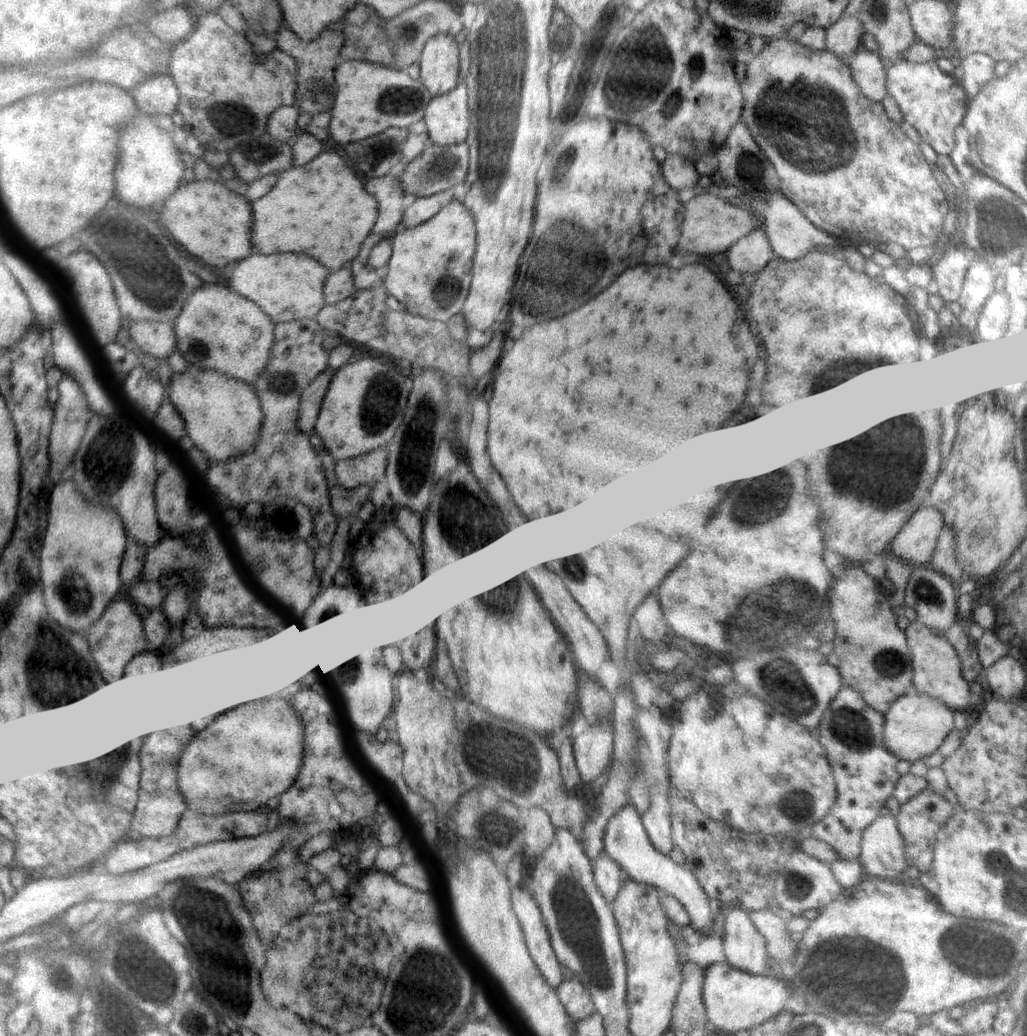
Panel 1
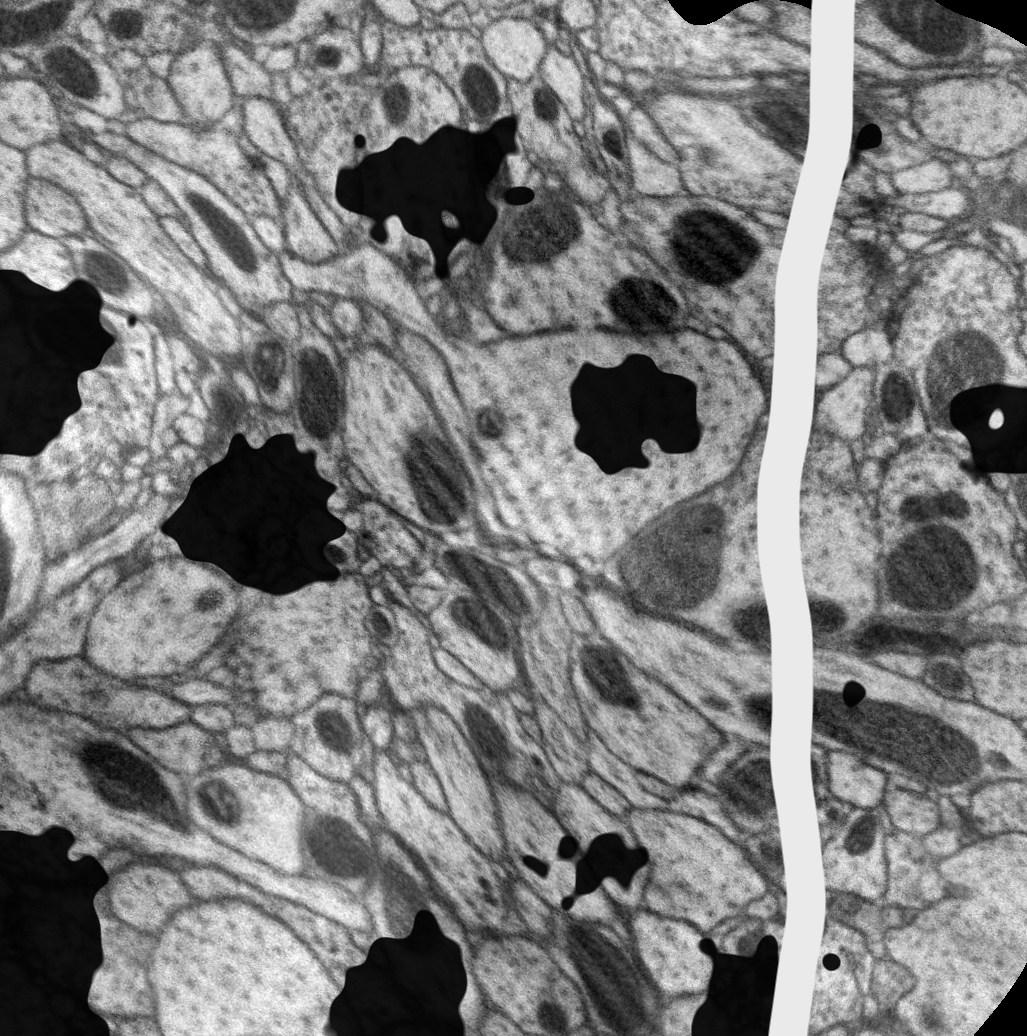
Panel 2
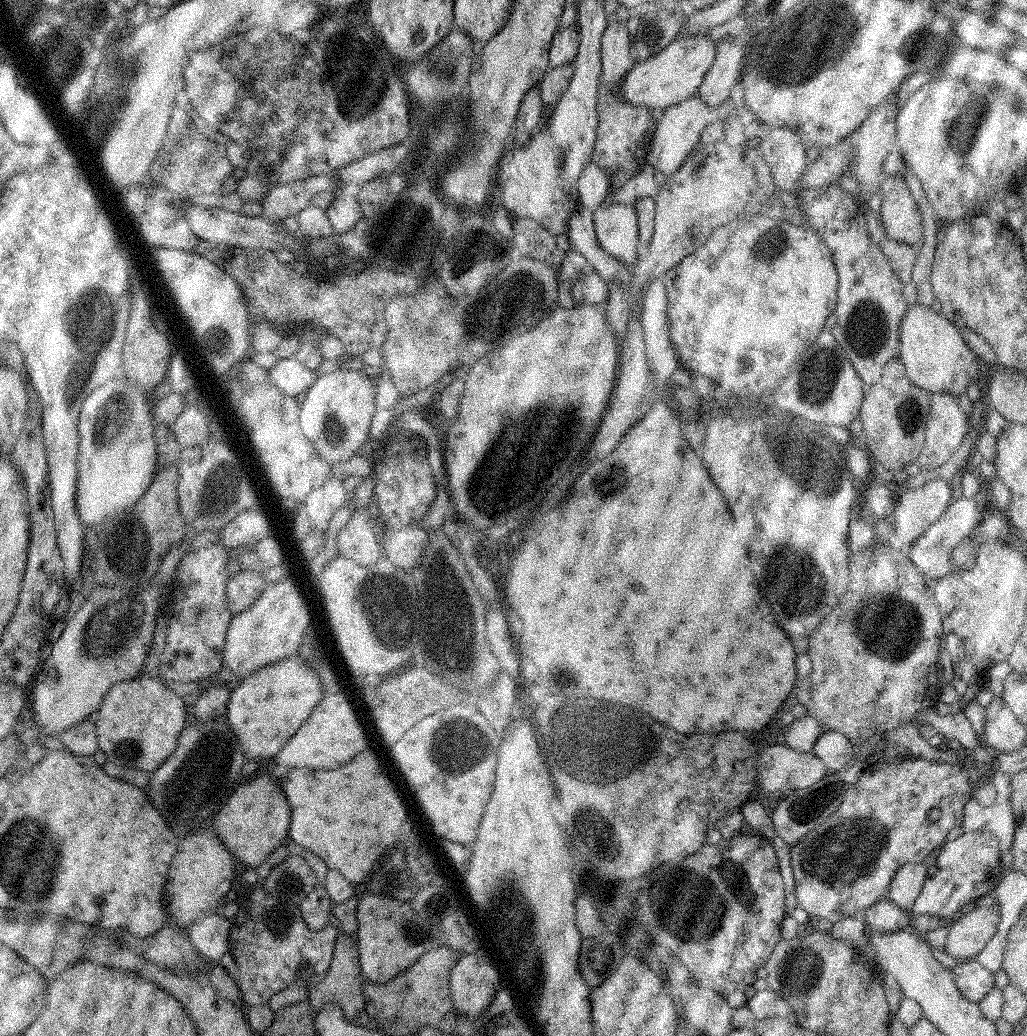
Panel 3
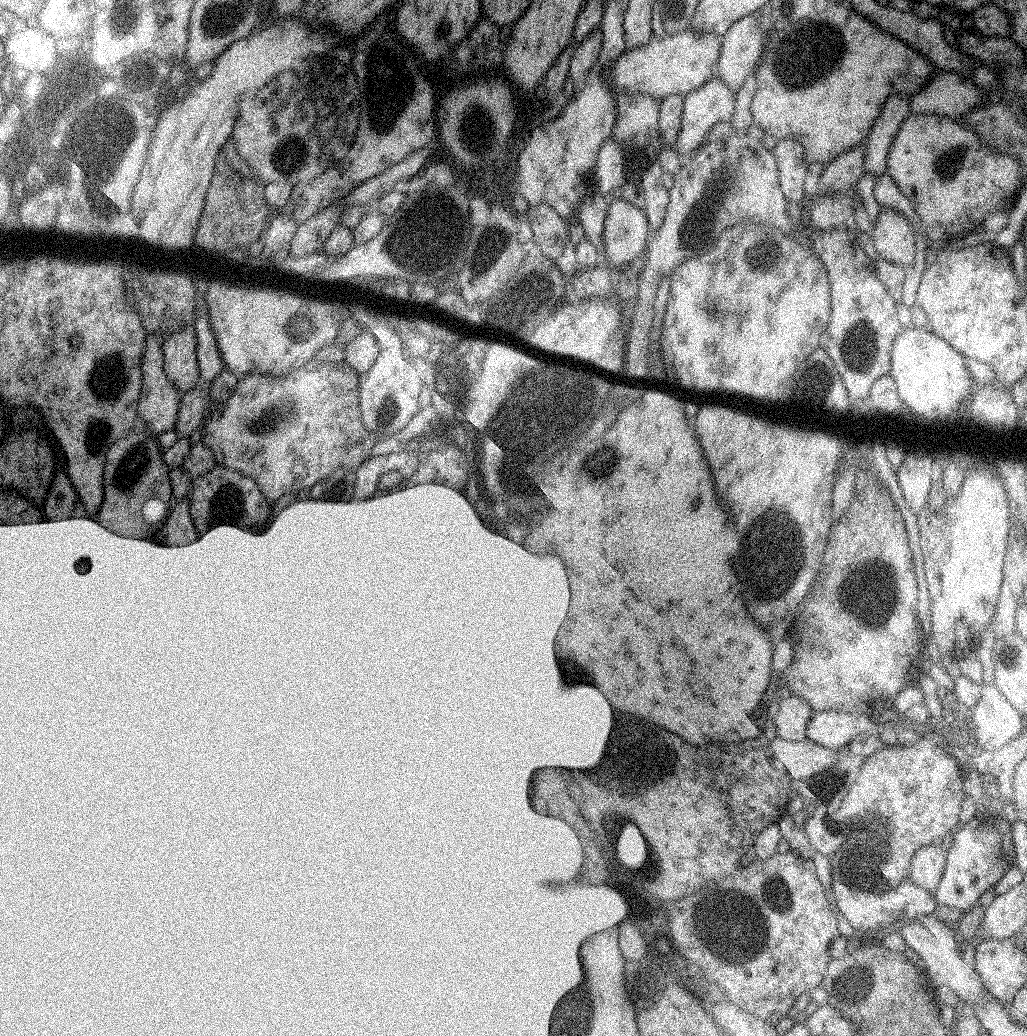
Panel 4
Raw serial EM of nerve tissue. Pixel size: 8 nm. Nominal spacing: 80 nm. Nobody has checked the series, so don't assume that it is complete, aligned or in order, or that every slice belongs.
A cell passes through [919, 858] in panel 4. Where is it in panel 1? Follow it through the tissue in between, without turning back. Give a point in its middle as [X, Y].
[868, 67]

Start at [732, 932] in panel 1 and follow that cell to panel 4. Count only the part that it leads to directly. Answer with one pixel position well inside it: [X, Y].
[742, 46]

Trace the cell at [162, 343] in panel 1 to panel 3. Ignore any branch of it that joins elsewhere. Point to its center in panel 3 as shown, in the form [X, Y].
[213, 704]

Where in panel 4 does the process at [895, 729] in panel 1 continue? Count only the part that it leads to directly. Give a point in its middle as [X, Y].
[934, 381]

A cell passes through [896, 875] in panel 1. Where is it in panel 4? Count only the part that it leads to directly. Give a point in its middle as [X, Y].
[885, 129]

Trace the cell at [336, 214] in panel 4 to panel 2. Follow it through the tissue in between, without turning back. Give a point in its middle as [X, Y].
[166, 410]

